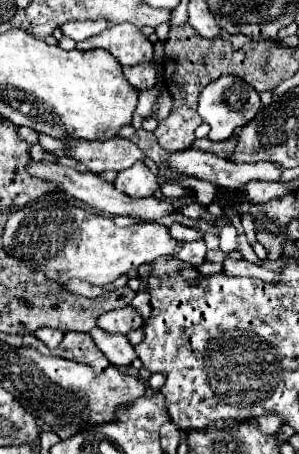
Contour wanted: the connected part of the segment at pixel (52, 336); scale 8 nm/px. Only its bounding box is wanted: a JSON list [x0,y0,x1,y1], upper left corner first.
[35,326,63,348]

